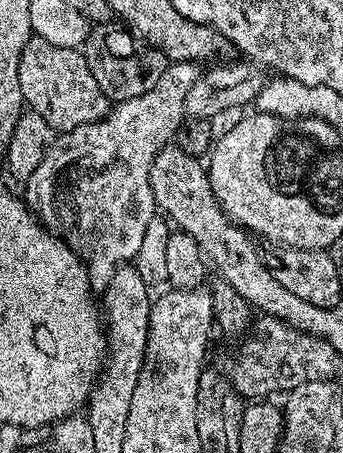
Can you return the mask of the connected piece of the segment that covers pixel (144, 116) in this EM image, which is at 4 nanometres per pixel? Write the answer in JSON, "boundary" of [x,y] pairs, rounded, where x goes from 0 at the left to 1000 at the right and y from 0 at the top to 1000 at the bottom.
{"boundary":[[[569,137],[490,139],[481,163],[469,163],[469,181],[458,181],[458,190],[446,190],[446,199],[434,199],[399,216],[344,223],[300,265],[259,269],[257,274],[230,274],[219,285],[181,294],[163,307],[160,316],[152,318],[149,329],[137,333],[131,349],[120,349],[120,366],[108,366],[108,375],[96,375],[96,384],[73,400],[73,415],[79,415],[73,448],[79,457],[102,470],[114,492],[137,510],[187,530],[230,563],[233,574],[251,578],[254,611],[265,616],[265,634],[280,647],[297,649],[312,638],[341,594],[379,585],[391,576],[382,572],[414,552],[417,536],[429,530],[429,510],[440,503],[440,483],[449,481],[452,472],[458,475],[449,428],[437,411],[437,375],[464,336],[487,320],[496,320],[513,307],[522,285],[536,280],[542,210],[551,208],[551,199],[560,196],[563,185],[574,181],[586,166],[586,152],[580,150],[583,143]]]}

